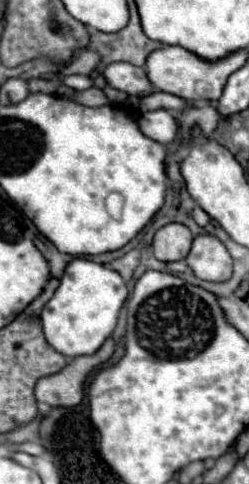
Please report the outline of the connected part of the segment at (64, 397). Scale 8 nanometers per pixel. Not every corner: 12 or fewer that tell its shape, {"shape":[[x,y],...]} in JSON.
{"shape":[[107,341],[75,357],[59,375],[37,381],[35,397],[51,407],[83,401],[87,375],[107,361]]}

